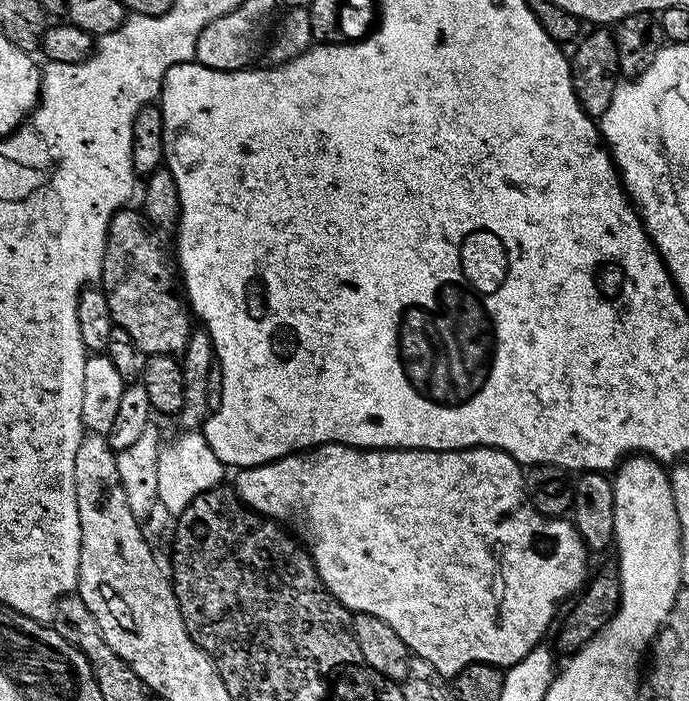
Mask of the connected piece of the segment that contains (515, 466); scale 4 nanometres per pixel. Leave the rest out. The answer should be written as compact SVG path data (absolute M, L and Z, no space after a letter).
M322 444L318 448L272 460L269 464L260 464L256 468L241 468L235 475L234 487L240 495L240 501L253 512L287 526L299 537L316 563L322 582L339 604L344 605L349 613L365 612L388 623L402 638L412 656L426 658L426 662L430 662L430 666L434 666L434 670L446 678L455 676L467 664L511 666L526 658L526 654L530 654L543 641L540 639L544 631L553 627L557 619L556 604L562 603L567 596L575 597L590 576L590 553L584 547L584 540L575 524L571 519L544 516L536 511L528 499L525 469L513 456L497 448L459 448L453 452L435 452L421 448L369 450L348 448L345 444Z

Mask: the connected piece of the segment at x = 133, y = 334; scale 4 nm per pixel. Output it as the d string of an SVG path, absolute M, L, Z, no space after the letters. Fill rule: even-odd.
M132 208L120 209L112 216L98 282L102 292L106 295L113 325L126 330L138 352L145 356L175 356L178 358L183 355L186 343L189 342L192 318L185 303L182 300L180 302L172 292L176 288L176 282L168 281L168 278L176 278L175 267L172 265L168 270L164 270L166 260L160 260L160 256L165 256L167 251L156 252L158 244L154 244L152 240L157 233L151 230L148 220L140 224L144 218L141 211L132 216Z

